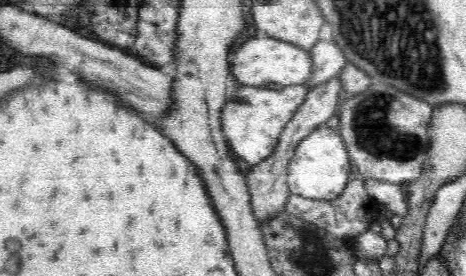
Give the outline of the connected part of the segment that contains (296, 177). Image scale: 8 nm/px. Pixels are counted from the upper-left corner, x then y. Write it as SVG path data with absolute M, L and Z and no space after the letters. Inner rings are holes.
M323 123L323 125L311 130L298 142L288 165L286 182L291 194L333 201L345 189L352 170L350 155L340 132Z

